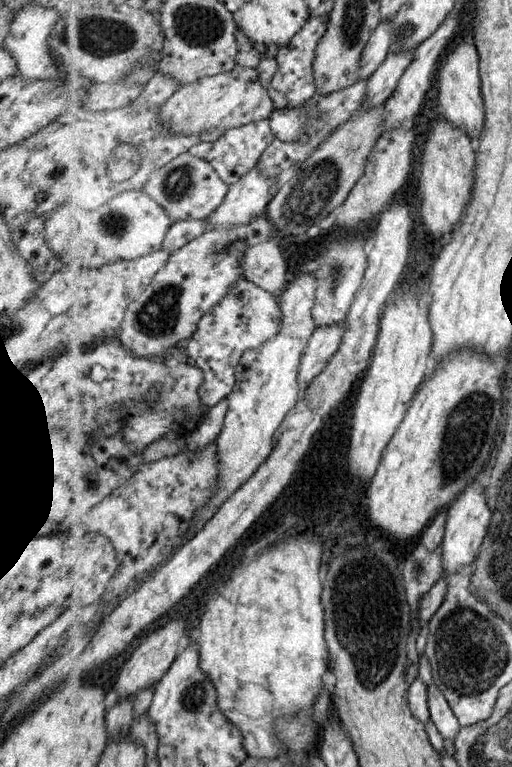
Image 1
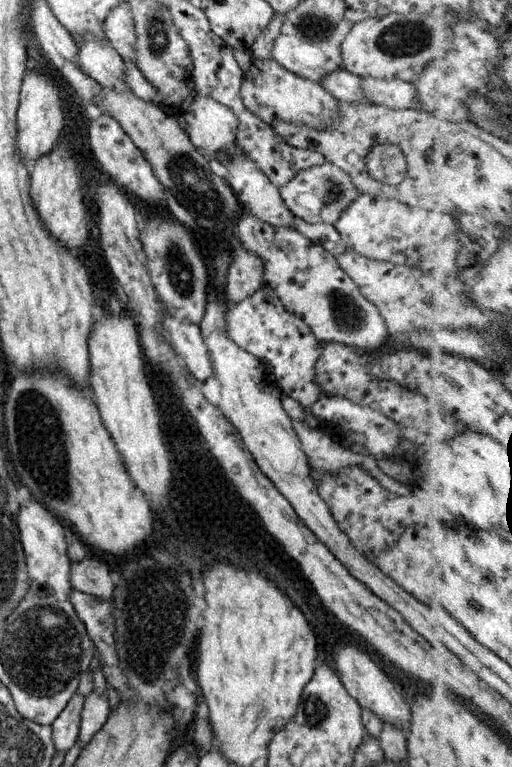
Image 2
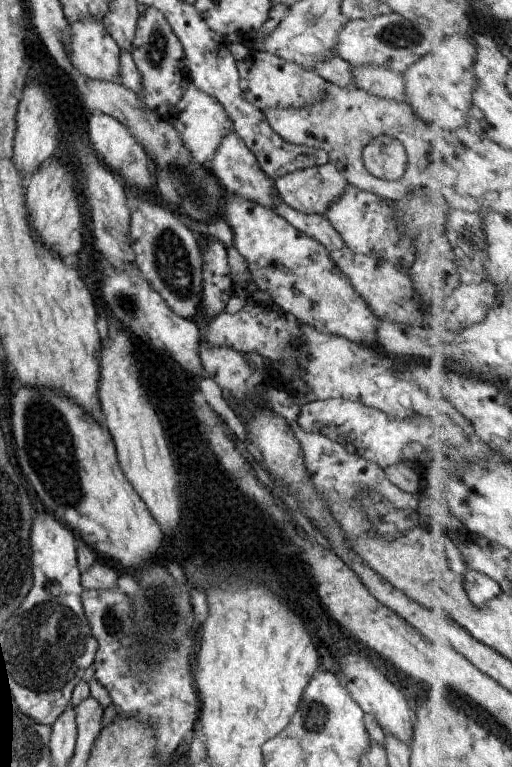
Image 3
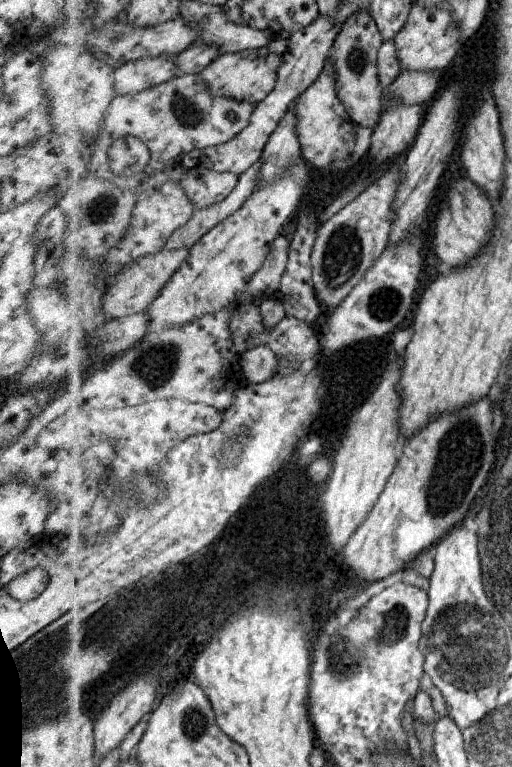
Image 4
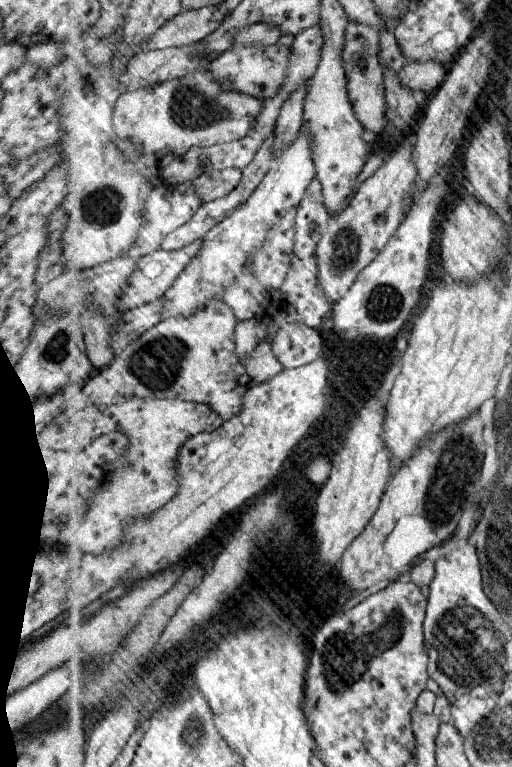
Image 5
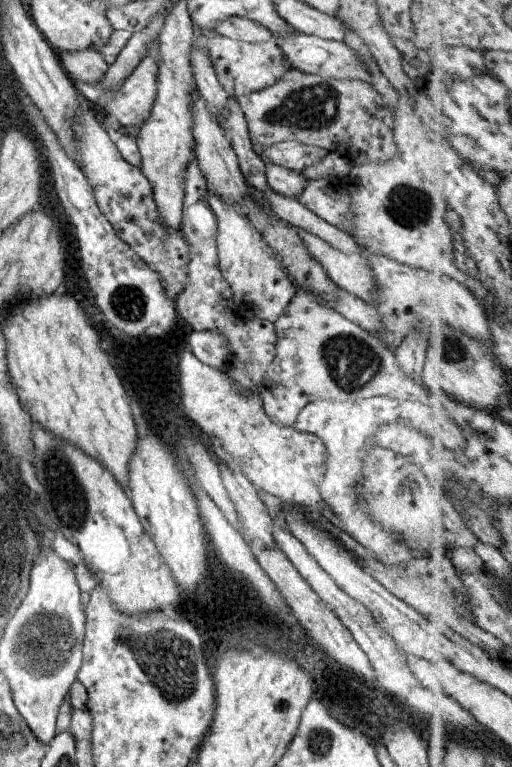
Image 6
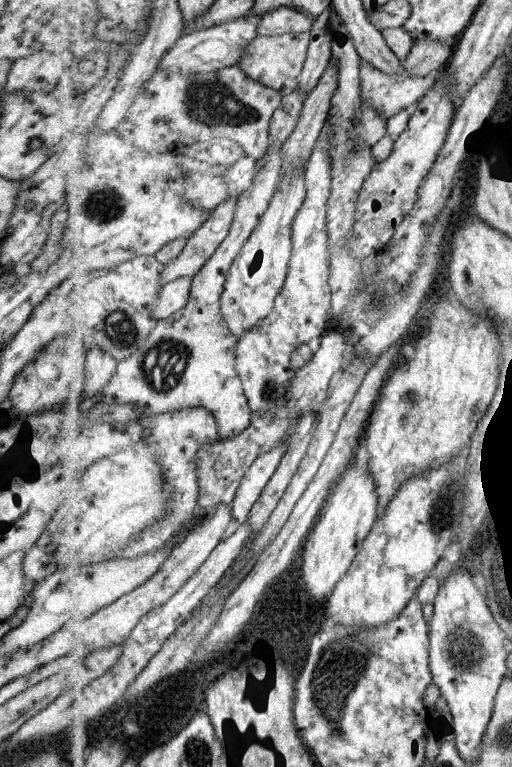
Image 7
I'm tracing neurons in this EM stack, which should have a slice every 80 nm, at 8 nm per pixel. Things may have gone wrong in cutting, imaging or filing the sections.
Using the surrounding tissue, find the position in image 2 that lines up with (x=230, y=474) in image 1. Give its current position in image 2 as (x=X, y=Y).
(x=285, y=474)

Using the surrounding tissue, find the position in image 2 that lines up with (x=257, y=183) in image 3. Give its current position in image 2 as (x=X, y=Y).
(x=259, y=186)

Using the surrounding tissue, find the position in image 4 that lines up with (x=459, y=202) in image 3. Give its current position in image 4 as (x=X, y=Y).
(x=52, y=202)

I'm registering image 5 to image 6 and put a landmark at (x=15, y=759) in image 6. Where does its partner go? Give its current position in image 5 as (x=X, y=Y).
(x=496, y=759)

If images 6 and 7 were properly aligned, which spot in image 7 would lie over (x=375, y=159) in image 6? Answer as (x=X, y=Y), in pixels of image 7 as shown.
(x=137, y=159)

